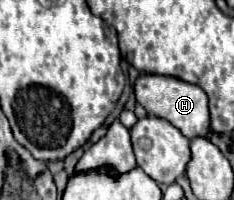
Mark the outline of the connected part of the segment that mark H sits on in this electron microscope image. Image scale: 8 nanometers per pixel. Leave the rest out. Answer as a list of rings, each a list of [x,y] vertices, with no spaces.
[[[143,74],[135,82],[135,98],[137,102],[147,110],[147,114],[163,118],[177,126],[189,140],[197,136],[207,136],[209,134],[209,106],[207,106],[207,94],[189,82],[183,82],[179,78],[171,76],[153,76],[153,74]]]

